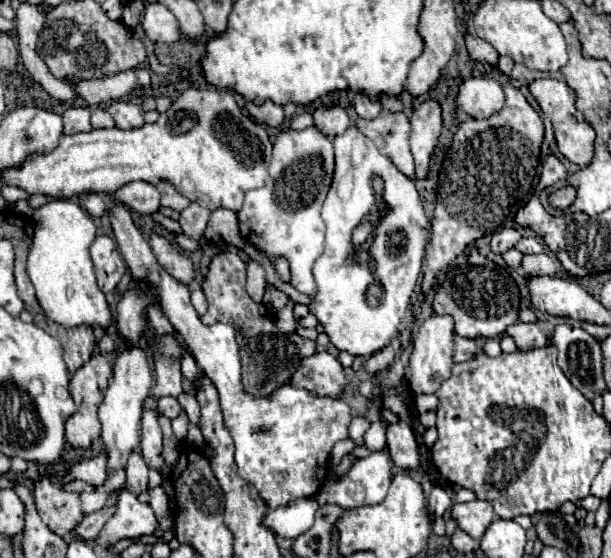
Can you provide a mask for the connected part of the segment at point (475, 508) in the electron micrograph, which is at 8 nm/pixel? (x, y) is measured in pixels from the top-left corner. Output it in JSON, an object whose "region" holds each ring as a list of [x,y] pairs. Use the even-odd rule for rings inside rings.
{"region":[[[472,500],[472,502],[464,502],[464,504],[454,504],[452,518],[458,520],[458,526],[468,536],[472,536],[474,540],[482,540],[486,528],[494,520],[494,510],[492,510],[490,502]]]}

